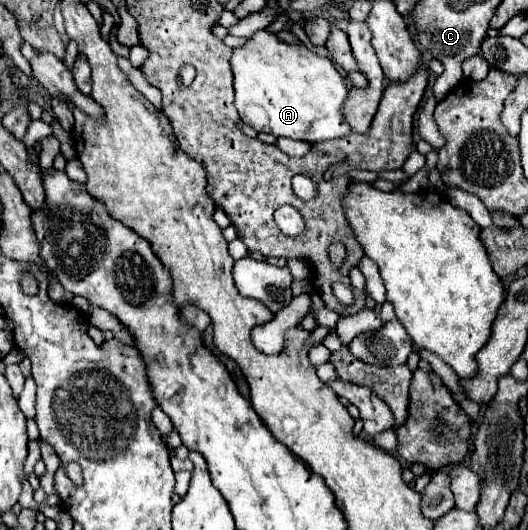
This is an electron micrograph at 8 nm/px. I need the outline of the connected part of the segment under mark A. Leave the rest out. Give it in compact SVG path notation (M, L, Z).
M257 31L245 45L233 49L229 63L235 79L235 107L241 121L257 133L315 143L339 139L351 131L341 115L347 89L329 57L313 53L303 43L283 43L269 31Z

